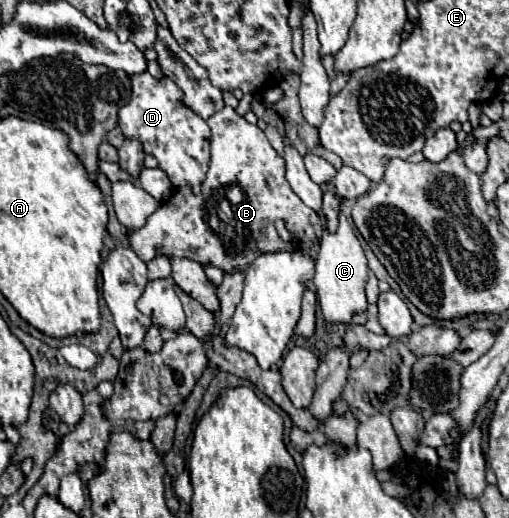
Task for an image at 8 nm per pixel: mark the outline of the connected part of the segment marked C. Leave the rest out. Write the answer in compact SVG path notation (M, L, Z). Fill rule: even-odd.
M344 212L340 214L340 226L334 234L324 232L320 252L316 258L316 274L314 274L314 284L316 284L316 296L322 306L322 314L330 322L344 322L348 324L352 314L358 310L366 310L366 296L364 296L364 286L368 280L368 264L364 250L348 224Z

